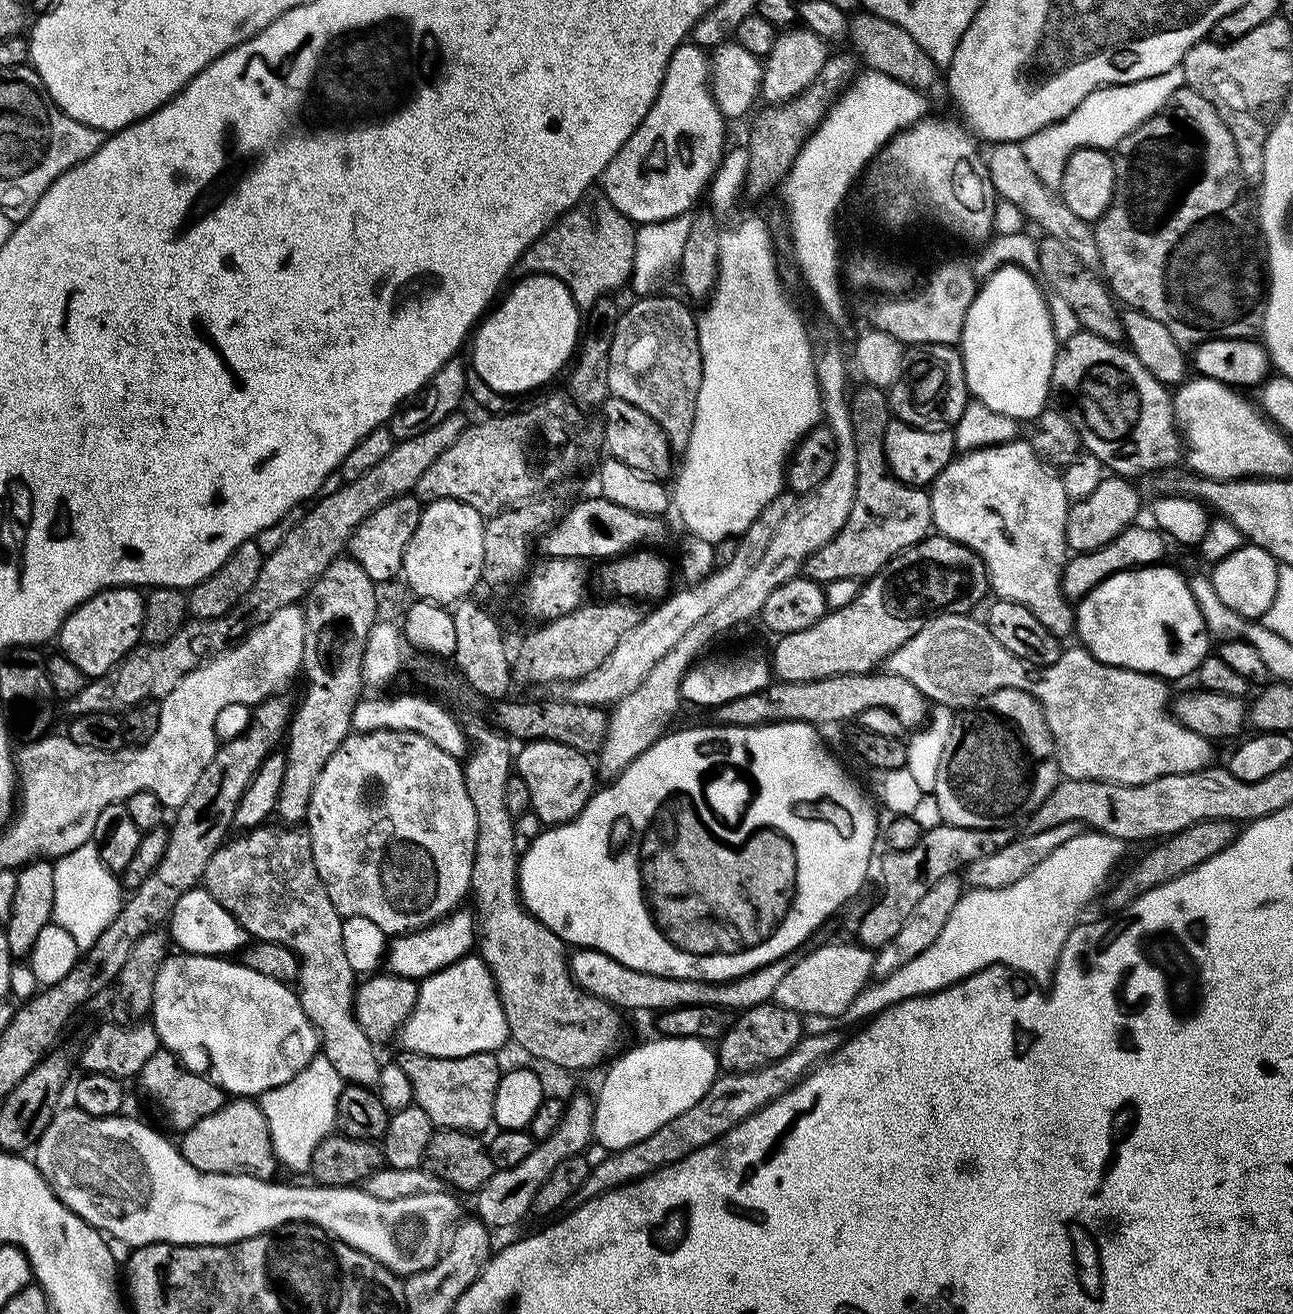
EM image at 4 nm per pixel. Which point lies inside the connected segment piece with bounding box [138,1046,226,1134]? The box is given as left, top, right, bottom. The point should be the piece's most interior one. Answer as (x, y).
(183, 1097)

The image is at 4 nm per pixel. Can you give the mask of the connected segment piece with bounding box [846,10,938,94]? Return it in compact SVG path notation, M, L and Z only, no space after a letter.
M860 10L848 21L846 40L852 43L851 51L865 69L890 75L923 94L930 93L931 88L935 86L938 66L922 50L922 46L918 46L918 42L914 42L914 38L910 38L906 30L902 30L902 26L870 11Z

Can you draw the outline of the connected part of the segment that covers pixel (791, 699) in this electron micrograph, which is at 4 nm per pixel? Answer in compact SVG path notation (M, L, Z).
M873 670L871 672L839 672L836 676L818 678L810 682L790 682L782 680L769 683L761 692L746 694L746 698L734 698L725 704L719 704L714 710L715 723L729 728L753 728L759 724L780 724L783 720L793 720L803 724L840 724L843 720L855 721L862 714L862 710L871 710L873 706L882 706L882 710L890 710L890 714L898 717L905 730L915 730L927 721L930 715L930 701L928 697L906 678L887 670Z

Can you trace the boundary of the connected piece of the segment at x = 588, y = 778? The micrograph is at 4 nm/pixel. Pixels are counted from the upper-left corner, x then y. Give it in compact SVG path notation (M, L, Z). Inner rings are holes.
M529 740L521 748L524 749L515 753L514 768L530 789L531 812L544 826L569 824L594 795L598 772L593 761L591 764L585 753L562 746L562 742Z

